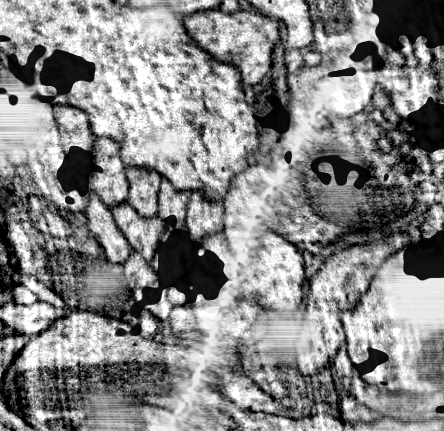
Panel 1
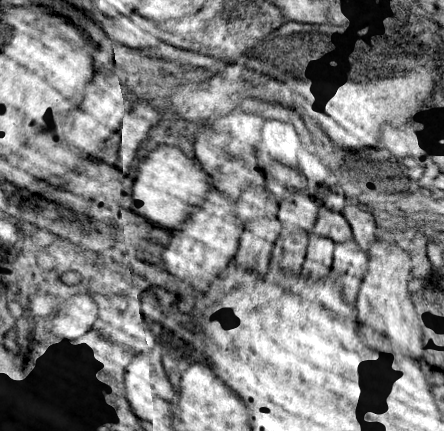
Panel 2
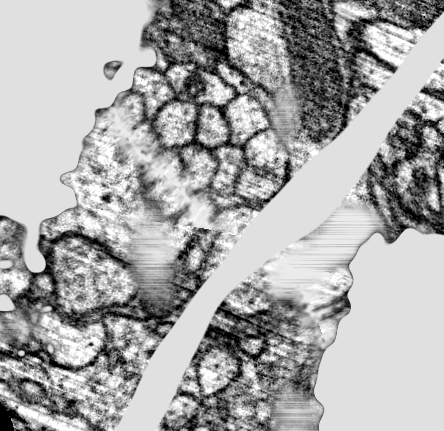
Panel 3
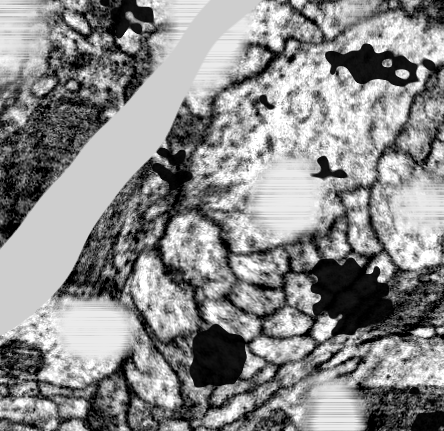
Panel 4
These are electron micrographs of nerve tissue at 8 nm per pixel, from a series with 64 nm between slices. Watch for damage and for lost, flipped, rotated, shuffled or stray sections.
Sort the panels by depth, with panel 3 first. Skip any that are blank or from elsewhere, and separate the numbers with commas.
3, 2, 1, 4

